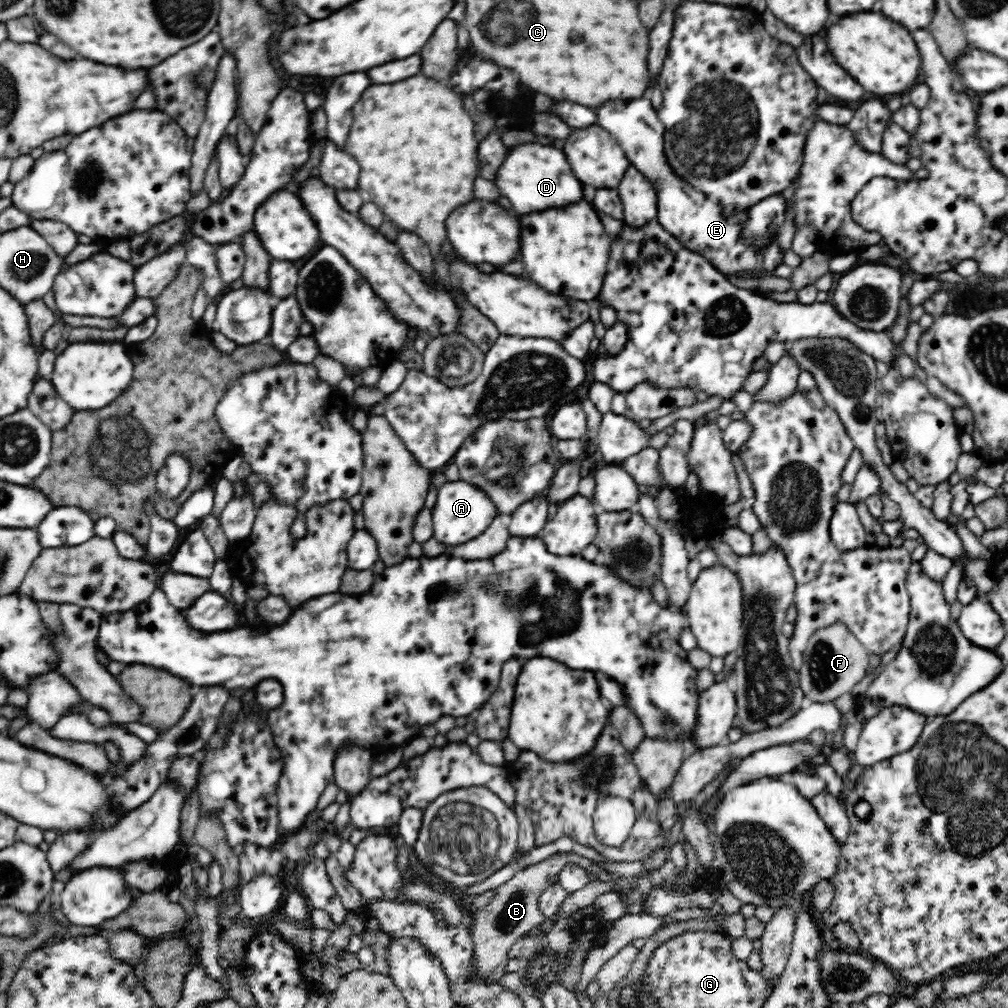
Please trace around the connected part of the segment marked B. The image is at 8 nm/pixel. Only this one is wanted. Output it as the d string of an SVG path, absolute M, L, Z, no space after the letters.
M572 852L571 855L554 855L538 862L526 869L518 872L512 880L498 887L498 896L494 896L486 906L477 910L473 923L470 926L470 937L472 937L472 964L468 978L464 981L480 981L480 983L498 983L506 973L505 968L510 959L509 952L512 946L520 937L524 937L532 932L538 925L546 920L538 911L539 897L547 888L548 876L556 876L564 868L566 862L572 862L582 866L590 876L596 875L596 881L608 882L613 877L608 871L595 864L592 859L583 857Z

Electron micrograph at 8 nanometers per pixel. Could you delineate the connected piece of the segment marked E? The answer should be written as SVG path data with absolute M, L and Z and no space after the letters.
M642 97L628 104L606 104L598 110L598 124L614 134L630 165L638 168L652 183L658 203L657 219L664 230L676 237L684 247L701 254L726 277L752 278L748 275L753 270L772 272L784 264L782 259L786 250L778 244L779 228L776 234L768 238L768 242L757 246L742 234L749 208L725 208L717 200L696 190L685 178L675 174L665 155L665 126L650 99Z

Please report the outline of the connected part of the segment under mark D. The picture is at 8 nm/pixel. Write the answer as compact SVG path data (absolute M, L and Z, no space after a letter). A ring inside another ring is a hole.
M537 142L510 148L496 176L496 186L512 202L512 210L520 216L568 206L584 198L582 184L572 174L566 154Z

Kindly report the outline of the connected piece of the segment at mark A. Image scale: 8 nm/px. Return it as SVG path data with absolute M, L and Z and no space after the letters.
M465 480L446 481L437 492L437 501L433 506L432 520L434 538L450 547L460 546L476 536L480 536L496 518L496 503L481 488Z

